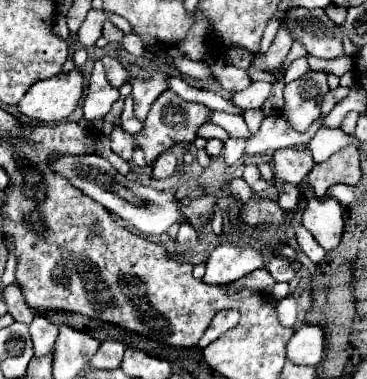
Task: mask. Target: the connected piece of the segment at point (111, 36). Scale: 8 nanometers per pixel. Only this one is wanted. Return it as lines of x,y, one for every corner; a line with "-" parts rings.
106,20
106,22
104,22
104,38
106,38
108,42
122,42
124,34
122,34
122,30
118,30
110,20

